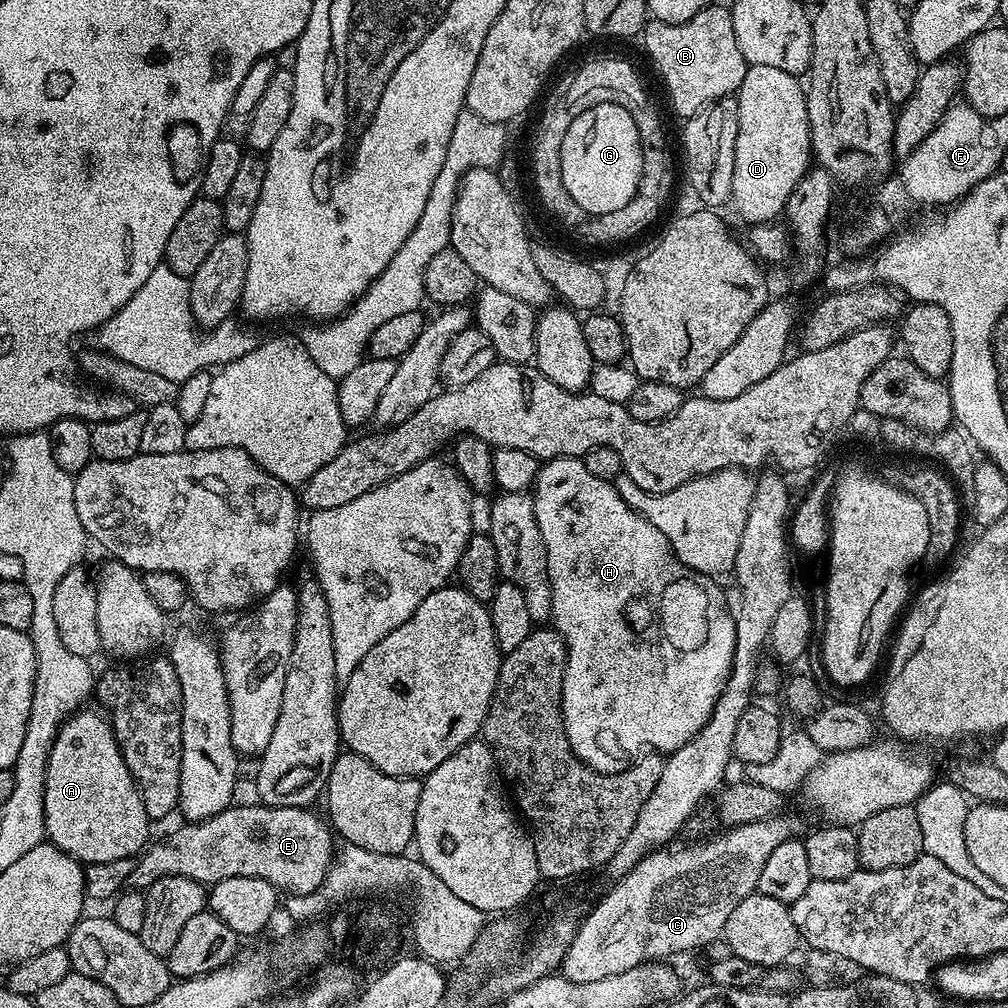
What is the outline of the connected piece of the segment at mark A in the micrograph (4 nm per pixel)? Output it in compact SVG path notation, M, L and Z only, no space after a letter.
M84 711L73 712L60 725L48 755L44 779L44 834L47 843L84 866L132 860L144 852L150 840L146 806L123 760L112 725L99 711Z

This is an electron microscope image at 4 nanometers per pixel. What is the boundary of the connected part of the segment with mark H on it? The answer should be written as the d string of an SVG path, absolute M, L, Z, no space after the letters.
M559 456L553 460L543 461L539 472L536 473L532 501L534 518L538 518L538 530L542 530L542 542L546 542L546 566L552 591L551 623L564 639L564 645L568 647L562 678L560 709L566 738L574 754L599 772L621 772L633 763L637 754L645 750L651 750L656 754L671 754L678 751L682 746L686 746L686 742L690 742L690 738L694 738L694 734L698 734L698 730L702 730L702 726L706 726L732 669L736 622L733 609L731 607L728 609L728 600L724 597L723 590L716 585L719 583L713 577L704 576L686 567L674 554L666 534L662 534L640 512L635 512L620 497L620 492L613 481L594 478L594 474L586 470L583 459L579 456Z

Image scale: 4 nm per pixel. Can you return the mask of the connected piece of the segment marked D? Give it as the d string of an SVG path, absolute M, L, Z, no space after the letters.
M750 64L746 70L746 78L742 78L740 91L735 93L736 109L738 110L738 142L734 142L734 182L732 183L732 195L730 197L731 207L736 207L736 212L744 220L749 220L749 225L766 224L777 219L785 211L787 199L794 193L795 187L807 174L813 163L812 135L810 134L810 122L808 121L808 97L806 88L797 77L786 74L786 70L777 70L774 66L758 66Z

